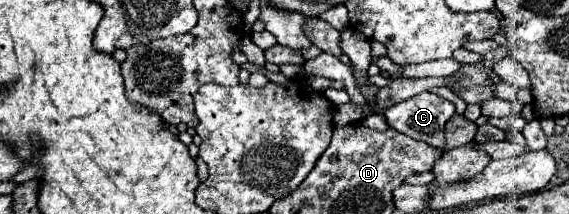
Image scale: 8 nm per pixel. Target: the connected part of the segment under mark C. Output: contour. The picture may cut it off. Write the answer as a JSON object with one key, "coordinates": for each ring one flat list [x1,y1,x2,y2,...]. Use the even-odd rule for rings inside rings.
{"coordinates":[[419,93,385,111,389,127,431,147,443,147,443,129,453,115,455,105,435,93]]}

